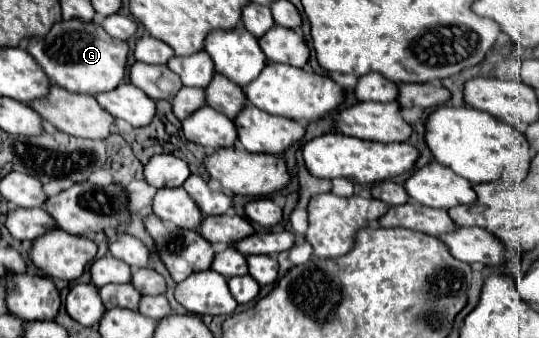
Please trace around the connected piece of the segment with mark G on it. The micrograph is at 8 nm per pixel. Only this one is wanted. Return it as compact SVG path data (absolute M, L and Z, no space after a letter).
M77 19L59 21L51 27L51 49L47 47L43 37L27 39L27 53L33 55L37 65L45 71L53 85L59 85L73 93L103 93L115 89L123 77L127 67L127 43L109 37L95 21L81 23Z

